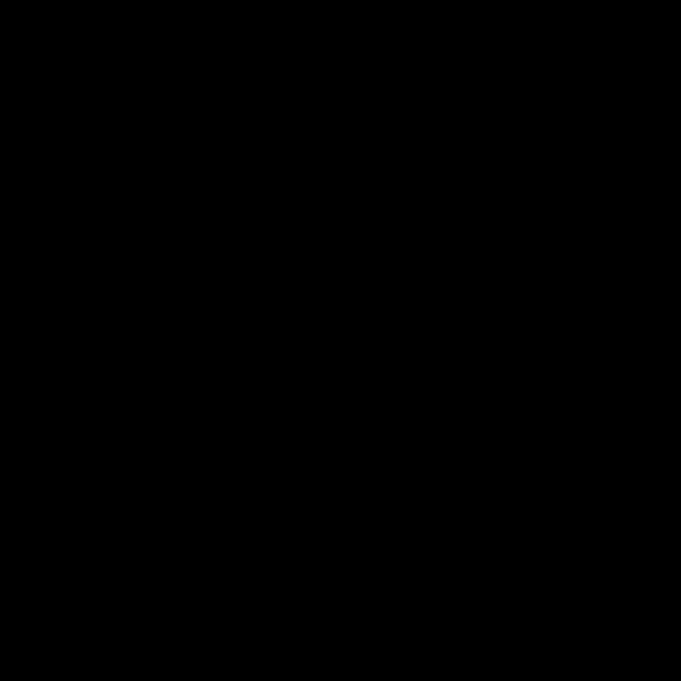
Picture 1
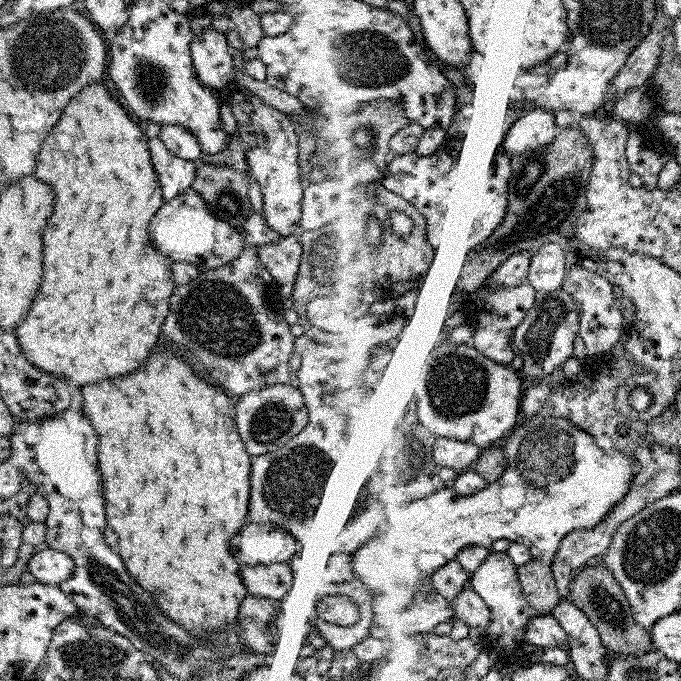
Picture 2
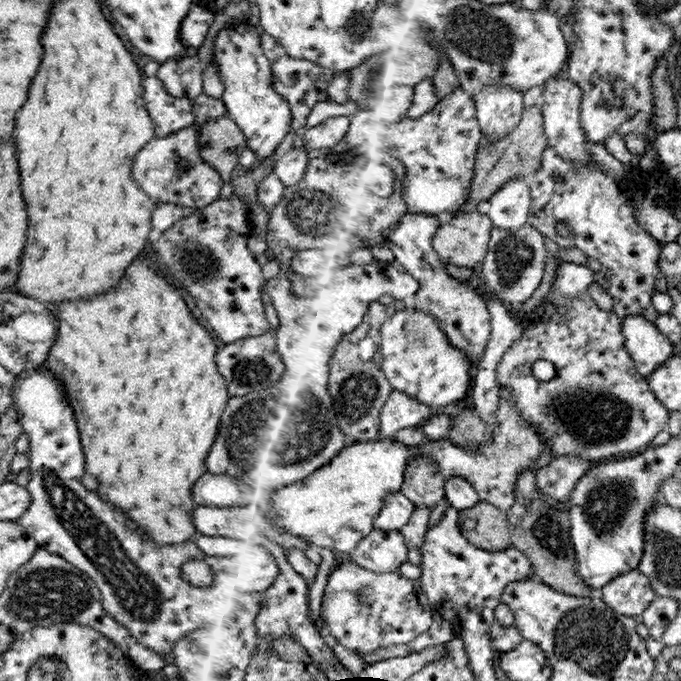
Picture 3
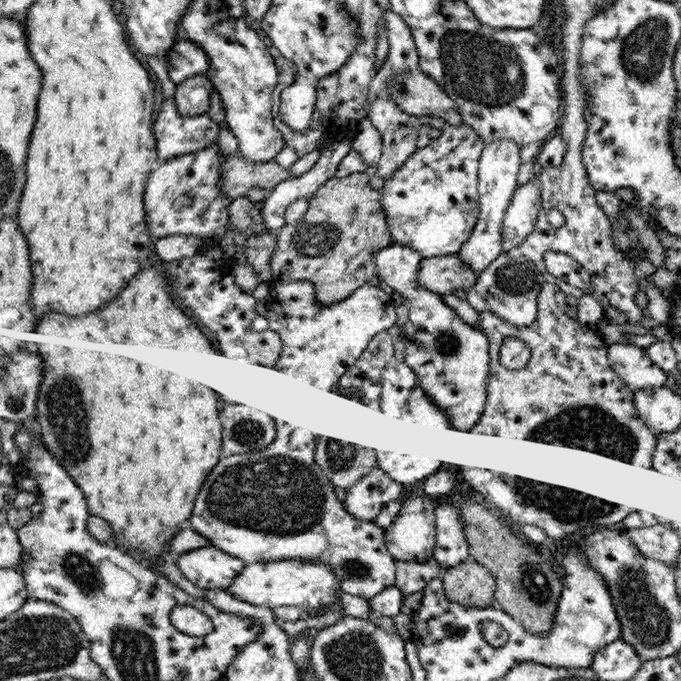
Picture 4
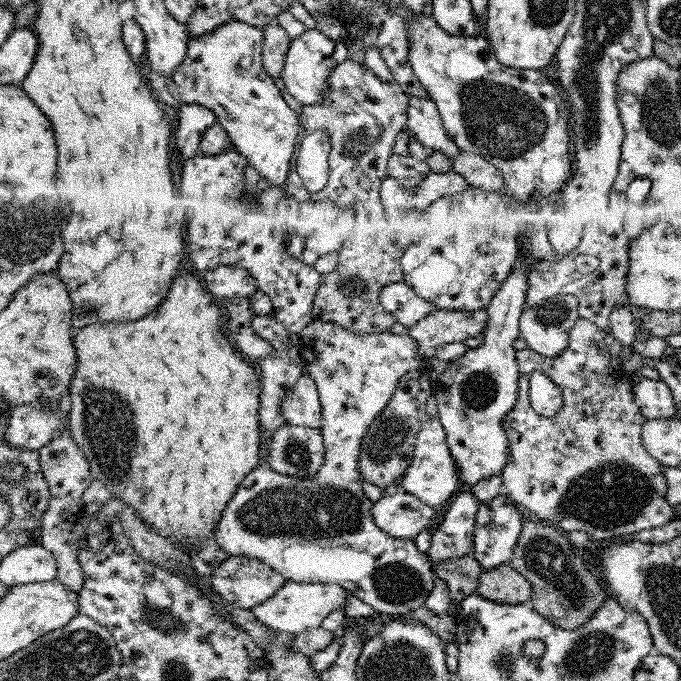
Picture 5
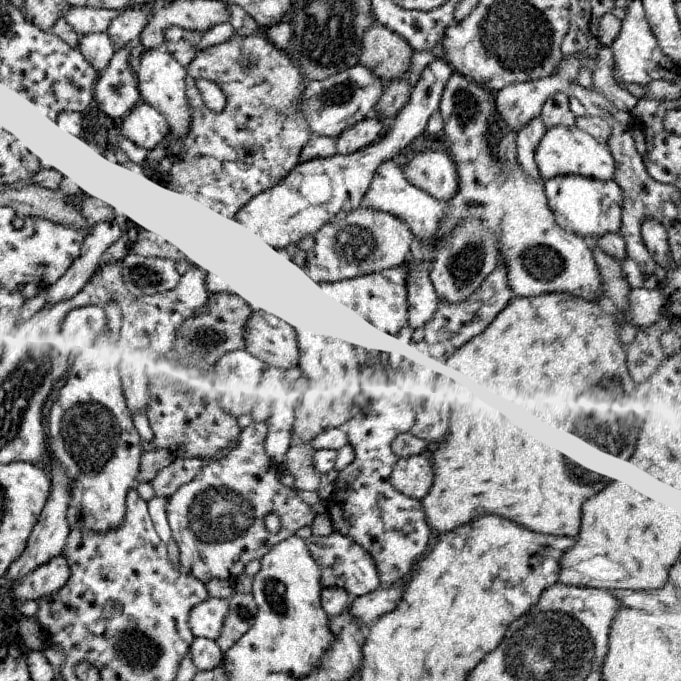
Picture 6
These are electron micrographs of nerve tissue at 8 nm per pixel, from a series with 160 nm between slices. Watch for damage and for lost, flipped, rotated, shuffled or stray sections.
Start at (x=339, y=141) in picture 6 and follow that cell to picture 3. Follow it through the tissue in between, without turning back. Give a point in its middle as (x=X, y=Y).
(x=424, y=484)

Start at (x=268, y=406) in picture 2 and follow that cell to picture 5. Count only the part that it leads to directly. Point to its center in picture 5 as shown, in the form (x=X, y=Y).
(x=297, y=451)

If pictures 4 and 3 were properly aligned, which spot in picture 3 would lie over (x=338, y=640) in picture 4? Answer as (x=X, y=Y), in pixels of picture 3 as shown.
(x=351, y=577)

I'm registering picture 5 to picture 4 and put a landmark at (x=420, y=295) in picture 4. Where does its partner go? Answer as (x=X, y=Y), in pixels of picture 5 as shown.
(x=452, y=343)

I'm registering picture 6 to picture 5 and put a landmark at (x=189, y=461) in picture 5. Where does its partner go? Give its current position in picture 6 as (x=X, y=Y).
(x=555, y=341)

